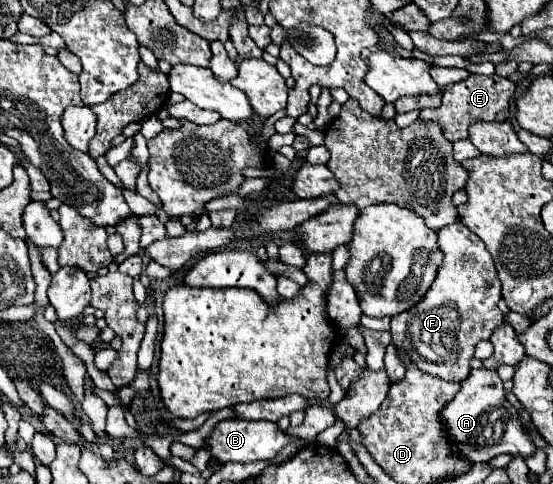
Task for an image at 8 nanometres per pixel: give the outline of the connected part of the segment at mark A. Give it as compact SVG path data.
M472 369L470 377L460 383L460 391L454 395L454 399L440 409L440 421L446 427L446 437L452 451L470 463L490 461L500 453L528 457L536 449L534 441L520 425L516 409L504 397L502 379L490 369Z

